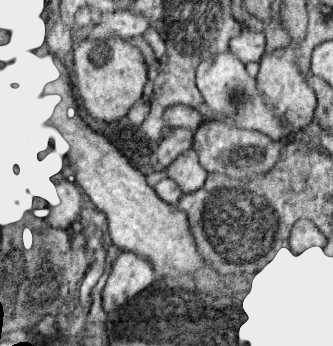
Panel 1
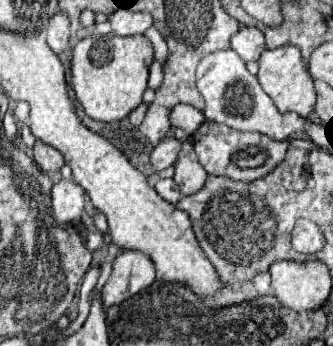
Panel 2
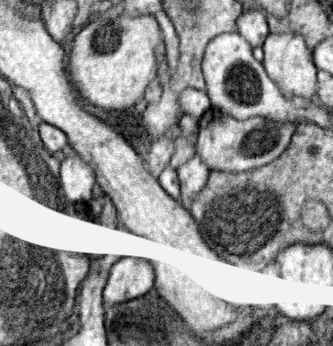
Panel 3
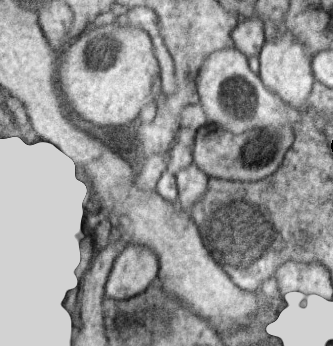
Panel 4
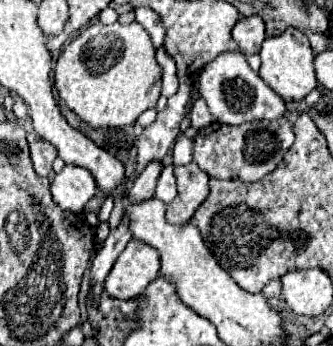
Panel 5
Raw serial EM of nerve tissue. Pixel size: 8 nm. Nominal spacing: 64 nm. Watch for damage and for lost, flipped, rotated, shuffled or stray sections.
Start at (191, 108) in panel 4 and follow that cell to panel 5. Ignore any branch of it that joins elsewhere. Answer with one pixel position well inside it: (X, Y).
(200, 118)

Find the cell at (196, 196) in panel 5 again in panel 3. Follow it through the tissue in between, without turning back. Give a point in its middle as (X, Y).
(192, 178)

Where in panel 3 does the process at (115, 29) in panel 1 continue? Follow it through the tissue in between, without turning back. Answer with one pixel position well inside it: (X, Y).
(136, 3)

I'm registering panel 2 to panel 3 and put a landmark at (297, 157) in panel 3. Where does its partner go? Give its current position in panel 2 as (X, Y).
(291, 175)

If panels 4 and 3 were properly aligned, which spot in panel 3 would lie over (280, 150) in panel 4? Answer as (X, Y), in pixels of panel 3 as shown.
(285, 134)

